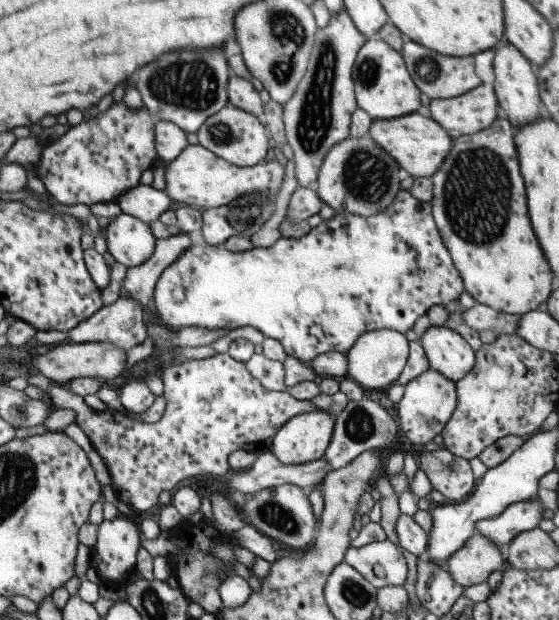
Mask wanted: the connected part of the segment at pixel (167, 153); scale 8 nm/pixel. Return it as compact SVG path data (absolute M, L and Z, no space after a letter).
M160 120L155 129L156 148L160 160L165 161L166 164L176 160L187 149L189 145L187 132L184 132L175 122Z

